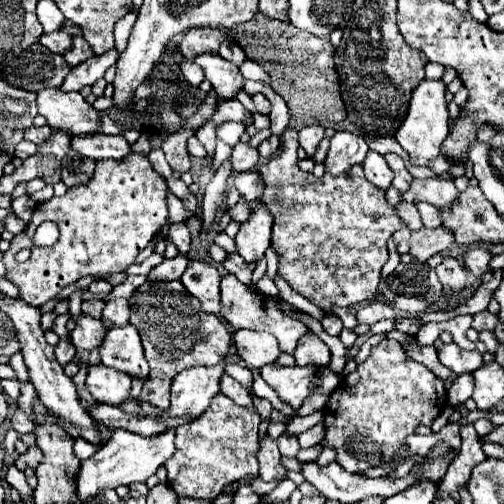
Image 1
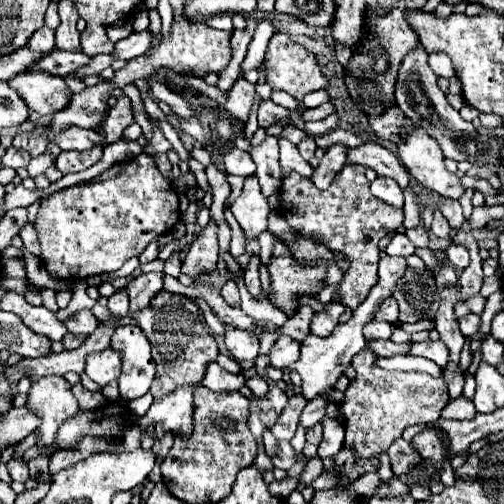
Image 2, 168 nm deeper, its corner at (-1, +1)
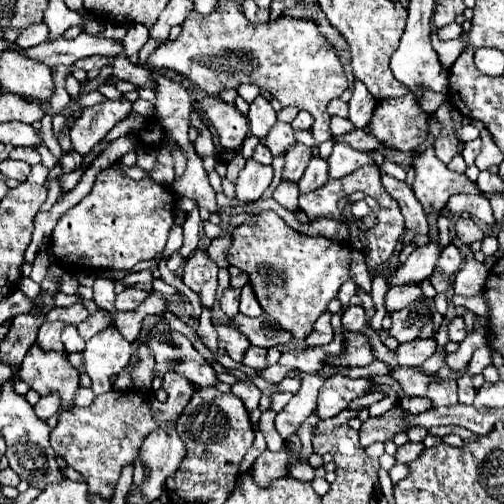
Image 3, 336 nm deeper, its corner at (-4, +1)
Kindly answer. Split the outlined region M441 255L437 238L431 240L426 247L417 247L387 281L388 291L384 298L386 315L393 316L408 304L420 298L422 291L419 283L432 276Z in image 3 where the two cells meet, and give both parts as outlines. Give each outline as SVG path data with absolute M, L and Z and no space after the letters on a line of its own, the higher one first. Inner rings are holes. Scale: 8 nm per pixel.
M437 238L431 240L426 247L417 247L387 281L388 288L396 286L413 286L432 276L441 255Z
M419 284L413 286L396 286L388 289L384 298L386 315L393 316L395 311L400 311L408 304L420 298L422 291Z

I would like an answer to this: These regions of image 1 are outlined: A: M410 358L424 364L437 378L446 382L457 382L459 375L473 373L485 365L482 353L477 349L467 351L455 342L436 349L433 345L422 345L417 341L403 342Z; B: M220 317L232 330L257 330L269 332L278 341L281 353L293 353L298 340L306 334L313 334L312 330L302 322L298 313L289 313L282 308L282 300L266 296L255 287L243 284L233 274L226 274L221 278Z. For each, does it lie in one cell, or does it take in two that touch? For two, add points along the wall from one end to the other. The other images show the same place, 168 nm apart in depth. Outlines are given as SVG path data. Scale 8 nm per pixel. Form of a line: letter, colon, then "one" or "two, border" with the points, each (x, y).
A: two, border (437, 349), (438, 359), (458, 375)
B: one

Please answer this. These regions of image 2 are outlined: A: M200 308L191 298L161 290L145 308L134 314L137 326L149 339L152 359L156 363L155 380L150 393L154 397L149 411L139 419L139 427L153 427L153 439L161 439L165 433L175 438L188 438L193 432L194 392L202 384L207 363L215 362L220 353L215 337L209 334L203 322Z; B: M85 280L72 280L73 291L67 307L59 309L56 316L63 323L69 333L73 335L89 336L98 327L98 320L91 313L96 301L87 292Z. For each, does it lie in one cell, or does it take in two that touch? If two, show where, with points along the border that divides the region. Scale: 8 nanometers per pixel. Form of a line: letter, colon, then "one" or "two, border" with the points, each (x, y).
A: two, border (195, 386), (181, 386), (169, 394), (154, 398)
B: two, border (90, 310), (85, 307), (80, 308), (62, 322)

